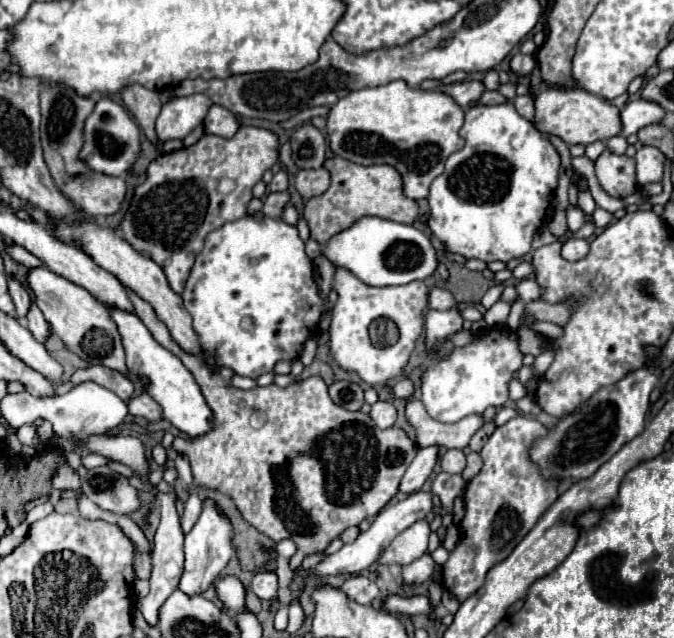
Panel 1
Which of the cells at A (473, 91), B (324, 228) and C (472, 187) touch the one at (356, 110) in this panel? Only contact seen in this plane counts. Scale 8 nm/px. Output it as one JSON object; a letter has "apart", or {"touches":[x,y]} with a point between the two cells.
{"A":{"touches":[450,97]},"B":{"touches":[378,164]},"C":{"touches":[451,153]}}

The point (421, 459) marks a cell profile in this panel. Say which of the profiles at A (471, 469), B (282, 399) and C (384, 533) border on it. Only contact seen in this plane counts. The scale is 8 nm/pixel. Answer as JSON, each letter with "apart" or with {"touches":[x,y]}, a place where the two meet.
{"A":"apart","B":{"touches":[406,469]},"C":{"touches":[415,491]}}

